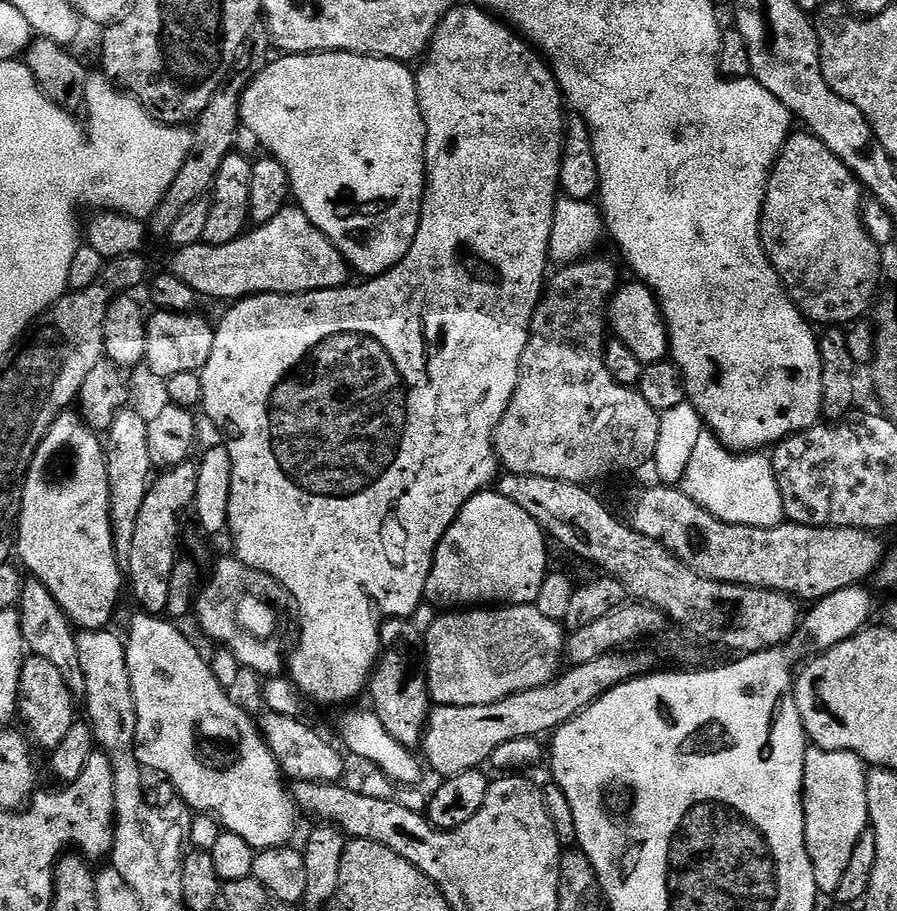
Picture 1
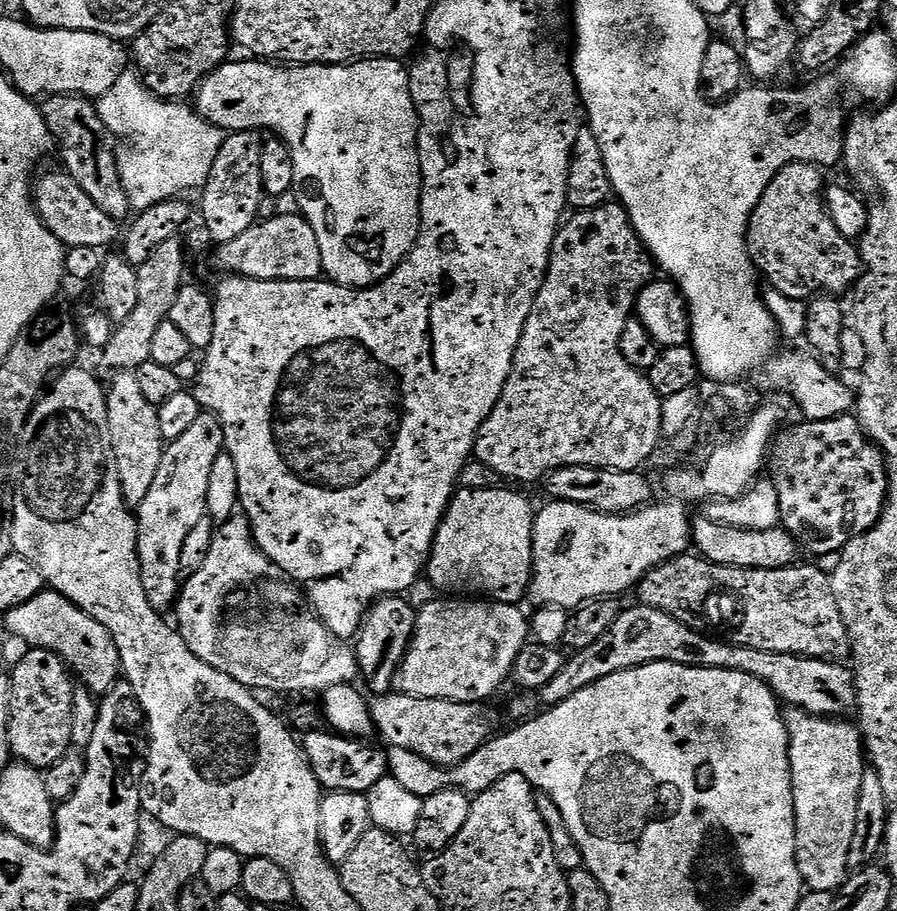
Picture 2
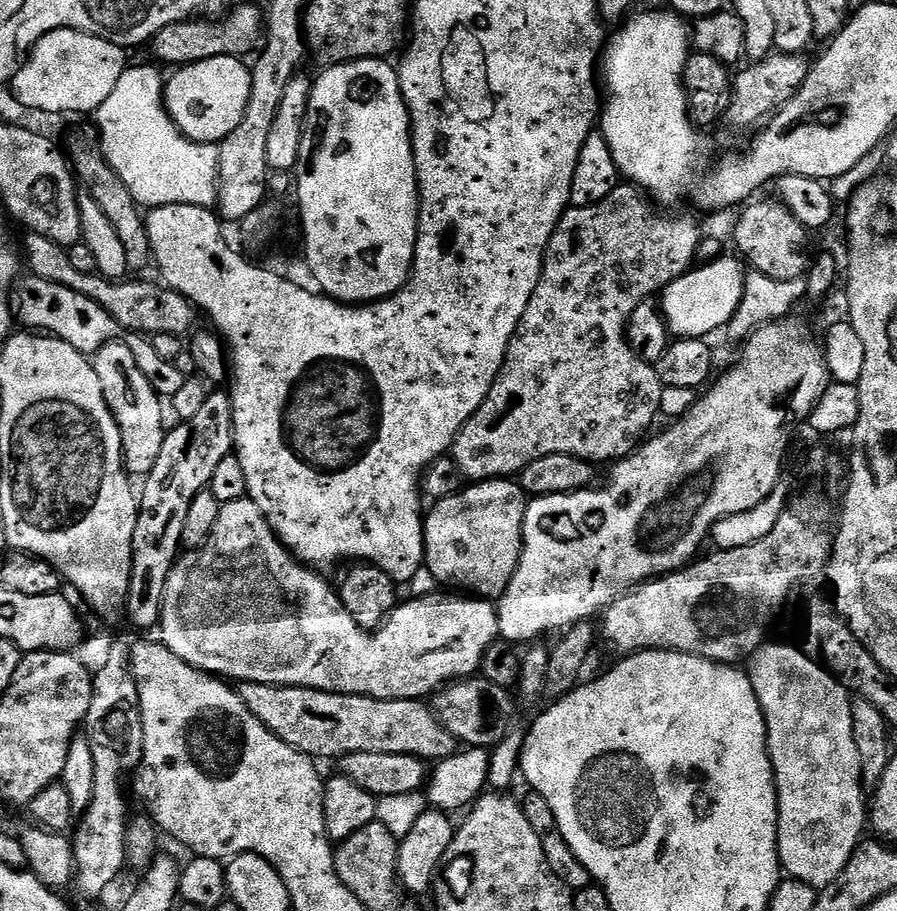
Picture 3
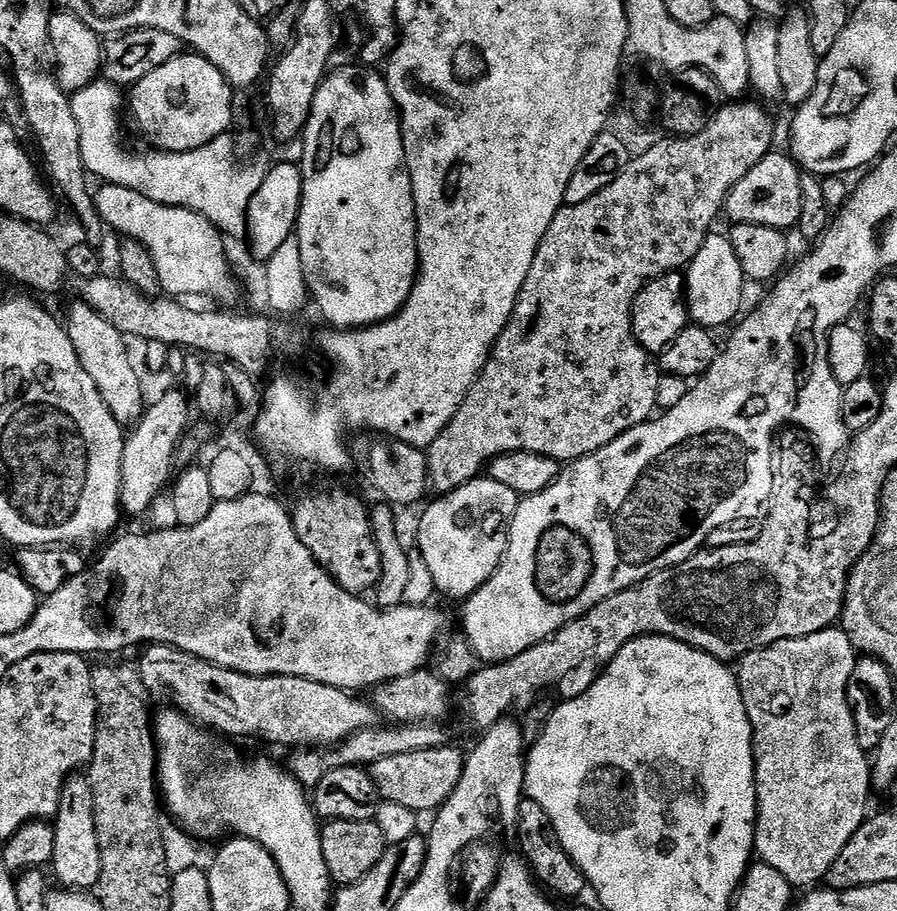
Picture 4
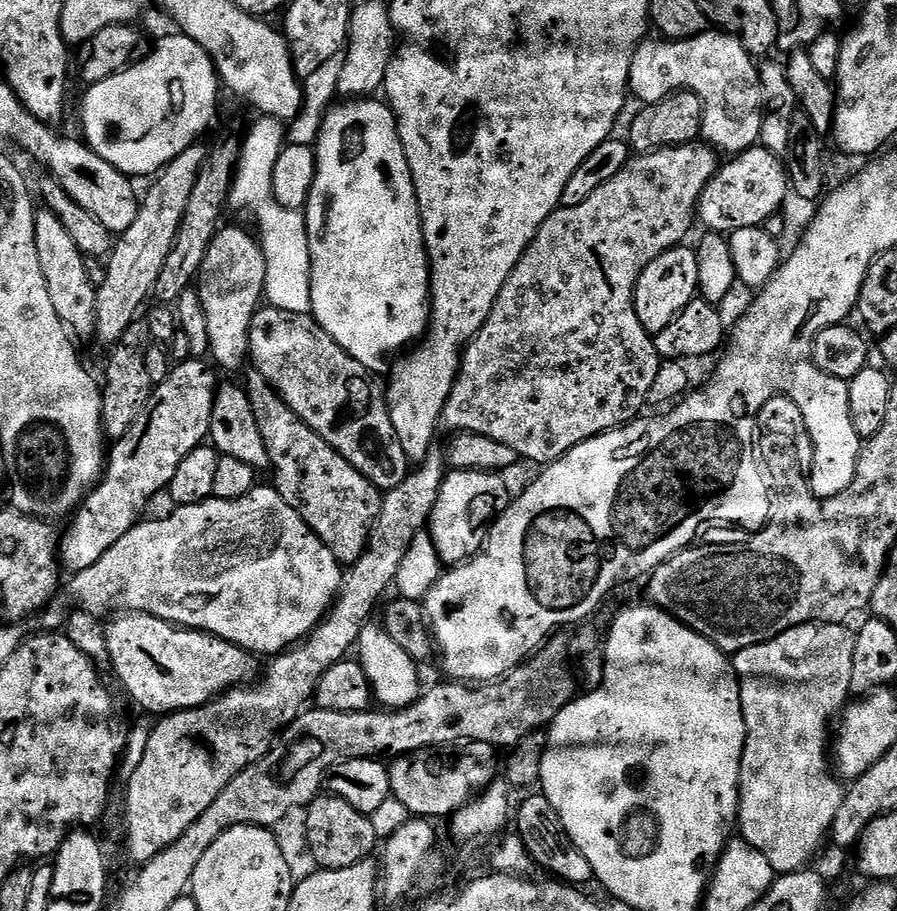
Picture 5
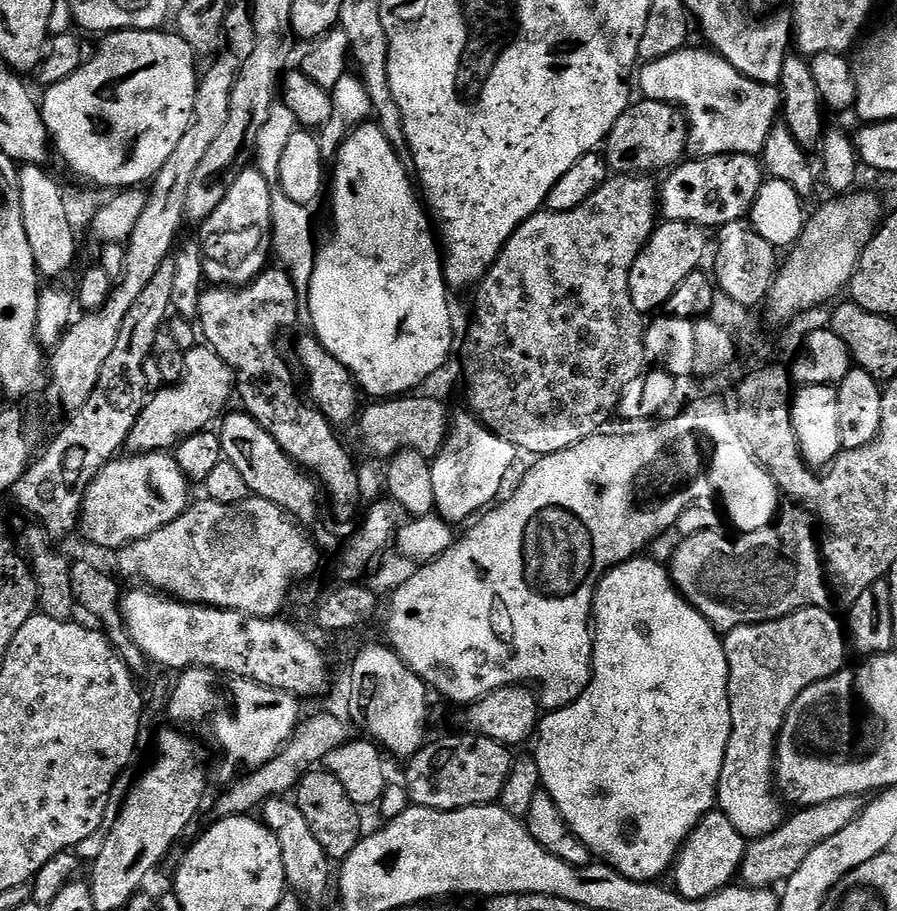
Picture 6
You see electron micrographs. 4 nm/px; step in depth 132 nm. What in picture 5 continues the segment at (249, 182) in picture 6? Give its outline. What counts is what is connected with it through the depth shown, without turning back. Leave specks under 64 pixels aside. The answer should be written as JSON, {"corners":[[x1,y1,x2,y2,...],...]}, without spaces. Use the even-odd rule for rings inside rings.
{"corners":[[221,227,206,250,198,277,200,305,206,314,210,356,224,368,234,367,239,360,248,360,248,331,254,314,265,299,266,258,260,249,259,239,249,232,244,228]]}

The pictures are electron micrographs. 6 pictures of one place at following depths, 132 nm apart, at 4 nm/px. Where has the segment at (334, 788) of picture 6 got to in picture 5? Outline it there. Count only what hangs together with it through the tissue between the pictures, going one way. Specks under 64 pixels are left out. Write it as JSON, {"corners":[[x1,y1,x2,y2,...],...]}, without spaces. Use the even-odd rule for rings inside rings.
{"corners":[[331,794,317,795,303,816,308,852,312,855,312,860,316,863,313,865,317,869,346,870,346,866,354,866,358,862,367,860,377,851,378,839,369,817,354,810,354,806,350,806,350,802,342,798]]}

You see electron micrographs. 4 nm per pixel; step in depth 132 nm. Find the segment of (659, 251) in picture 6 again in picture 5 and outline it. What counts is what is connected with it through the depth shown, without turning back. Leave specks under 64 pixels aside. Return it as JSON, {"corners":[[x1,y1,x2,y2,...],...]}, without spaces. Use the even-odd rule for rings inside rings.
{"corners":[[681,246,666,250,666,254,658,254,658,258,642,270,634,290,634,310,638,314,638,322,642,322,649,336,656,336,658,330,670,326,671,320,678,318,678,314,682,314,682,310,697,299,700,290,699,265,695,247]]}

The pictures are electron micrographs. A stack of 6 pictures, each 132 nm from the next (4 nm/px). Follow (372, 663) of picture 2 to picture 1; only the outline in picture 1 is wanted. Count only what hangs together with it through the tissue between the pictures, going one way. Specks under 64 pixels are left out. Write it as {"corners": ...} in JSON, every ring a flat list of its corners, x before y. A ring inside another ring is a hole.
{"corners":[[396,648,381,655,366,689,372,695,370,710,386,726,386,730,402,746,416,750,424,739,424,727,428,725,428,714,434,705,428,694,428,669,425,661,412,652]]}

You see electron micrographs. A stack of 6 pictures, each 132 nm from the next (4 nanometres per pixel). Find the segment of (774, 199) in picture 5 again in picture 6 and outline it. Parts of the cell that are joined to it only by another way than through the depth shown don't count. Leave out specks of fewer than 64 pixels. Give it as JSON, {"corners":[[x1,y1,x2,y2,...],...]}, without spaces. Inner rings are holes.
{"corners":[[702,156,688,158,667,173,668,181,658,192,658,208,664,220,690,222,705,230,719,230,730,222,744,220,755,206,759,190,766,181,766,173,756,156]]}

